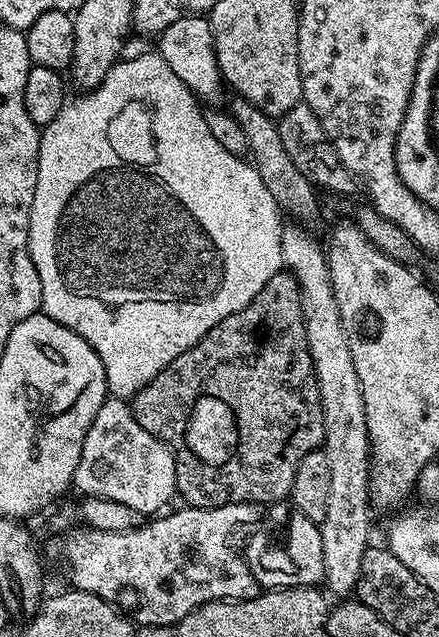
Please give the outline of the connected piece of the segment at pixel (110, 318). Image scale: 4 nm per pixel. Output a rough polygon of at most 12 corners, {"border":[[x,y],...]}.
{"border":[[160,54],[41,131],[41,311],[131,399],[282,271]]}

